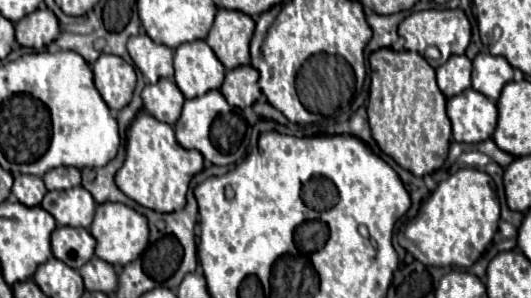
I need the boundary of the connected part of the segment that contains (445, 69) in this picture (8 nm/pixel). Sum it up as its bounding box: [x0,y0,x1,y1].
[437,54,471,98]

